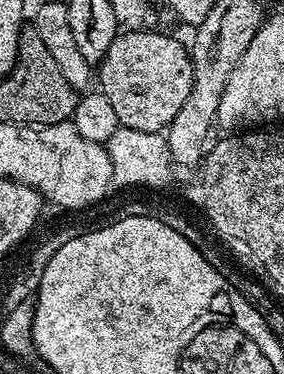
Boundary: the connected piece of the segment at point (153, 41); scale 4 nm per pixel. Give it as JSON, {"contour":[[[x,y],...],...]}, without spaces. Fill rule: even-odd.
{"contour":[[[145,28],[117,33],[110,52],[98,64],[98,90],[110,100],[121,126],[159,134],[167,131],[174,116],[178,116],[178,108],[190,96],[192,55],[185,43],[183,46],[178,39],[156,32]]]}

